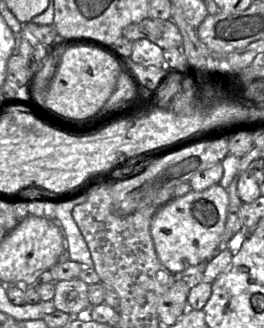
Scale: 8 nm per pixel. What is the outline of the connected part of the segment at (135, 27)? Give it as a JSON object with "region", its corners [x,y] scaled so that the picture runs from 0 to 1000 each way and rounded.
{"region":[[[549,55],[477,79],[462,95],[462,110],[492,125],[557,119],[617,152],[686,146],[693,131],[686,101],[648,58]]]}

